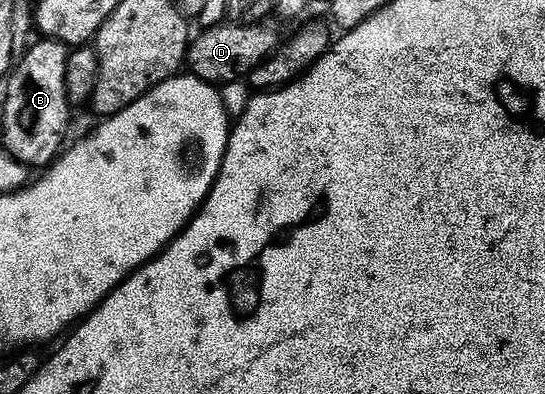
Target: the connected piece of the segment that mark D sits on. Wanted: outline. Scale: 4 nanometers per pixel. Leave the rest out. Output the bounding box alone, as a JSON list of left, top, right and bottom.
[186,20,277,84]

